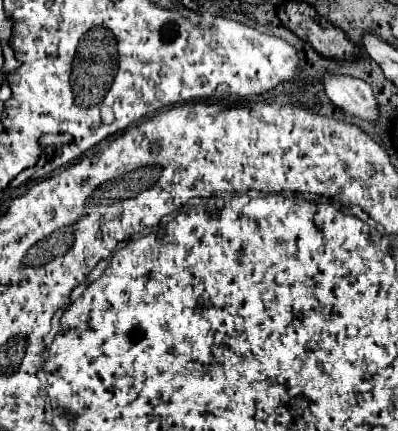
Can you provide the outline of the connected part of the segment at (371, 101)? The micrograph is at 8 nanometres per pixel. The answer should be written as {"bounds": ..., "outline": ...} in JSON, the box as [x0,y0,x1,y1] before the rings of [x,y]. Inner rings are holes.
{"bounds":[322,72,378,120],"outline":[[[328,72],[328,74],[322,74],[322,84],[332,104],[336,104],[338,108],[346,110],[352,116],[376,120],[378,116],[376,98],[368,82],[348,76],[348,74]]]}

